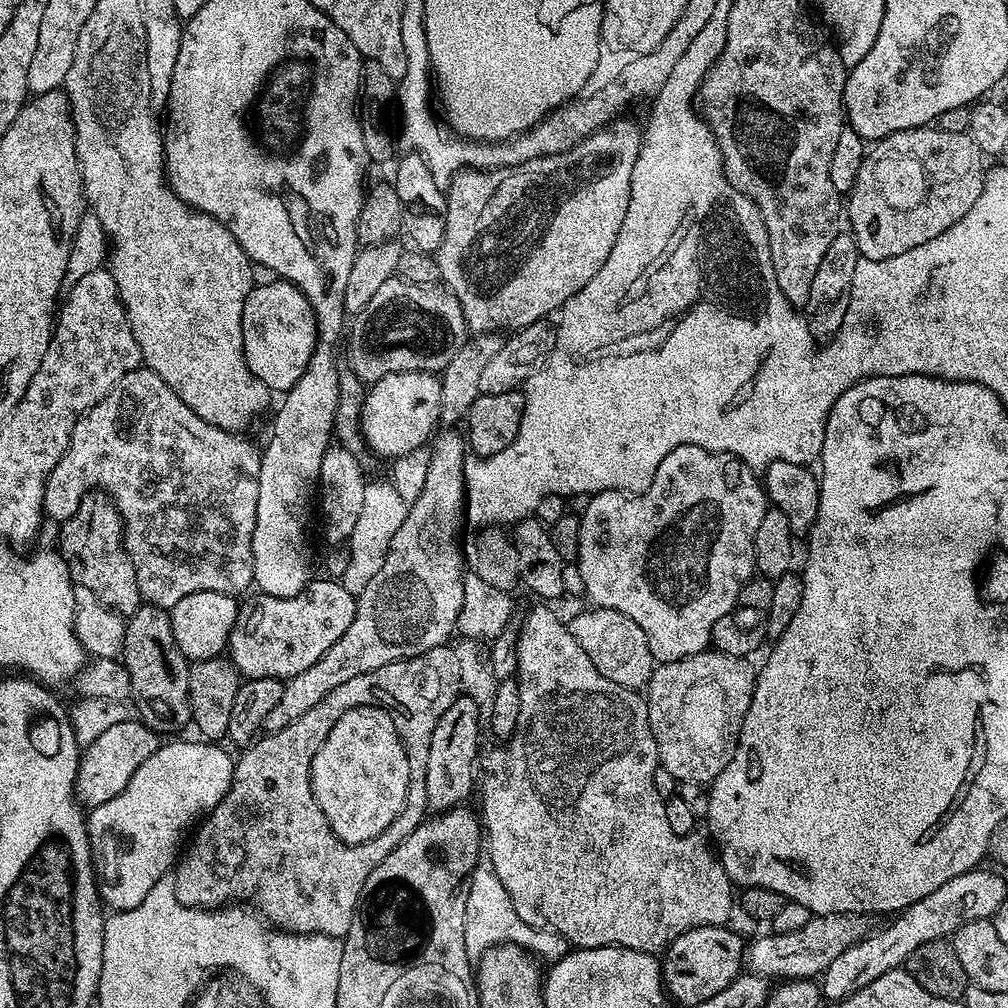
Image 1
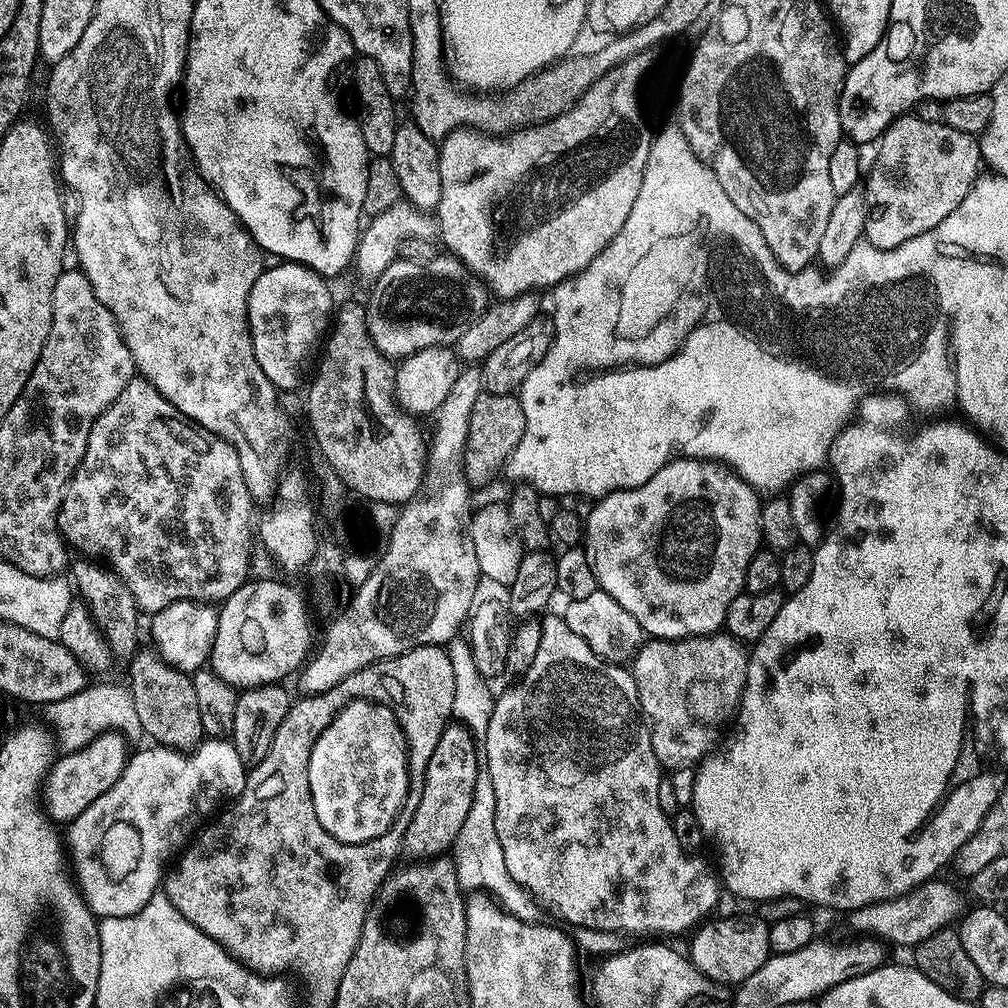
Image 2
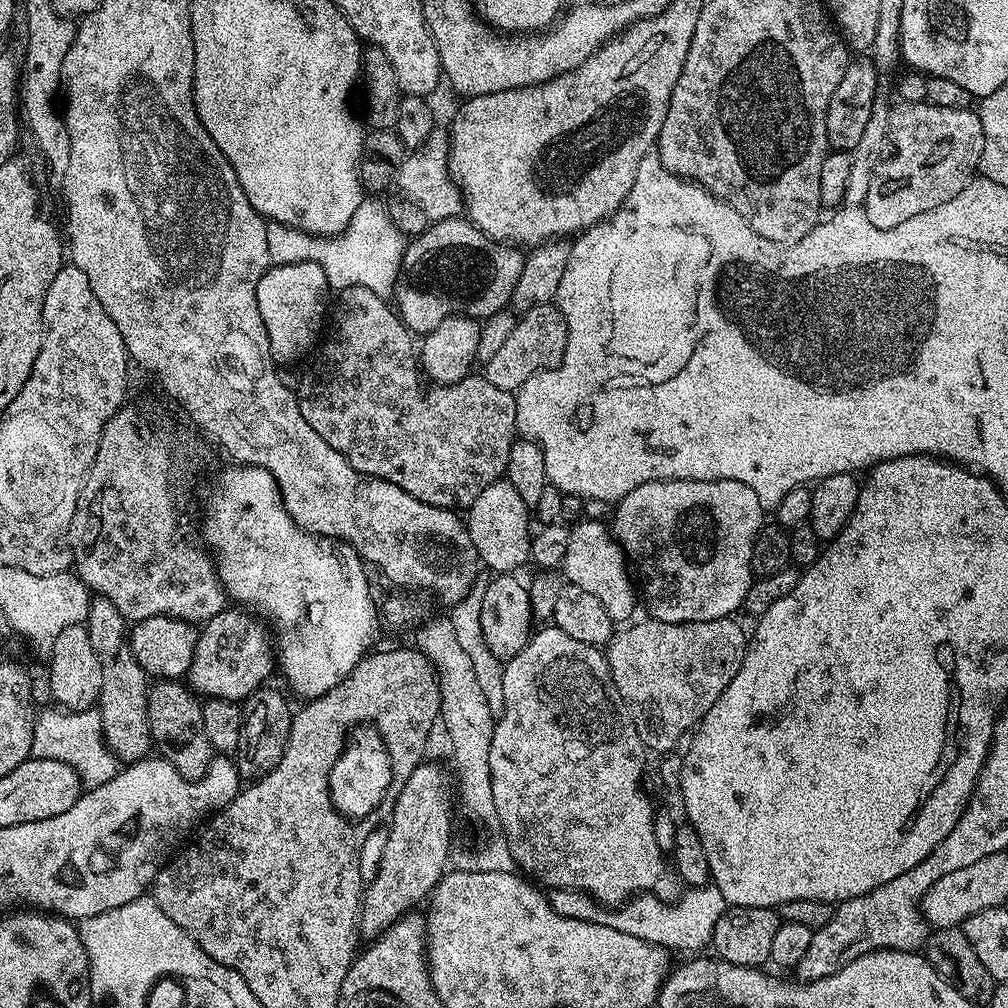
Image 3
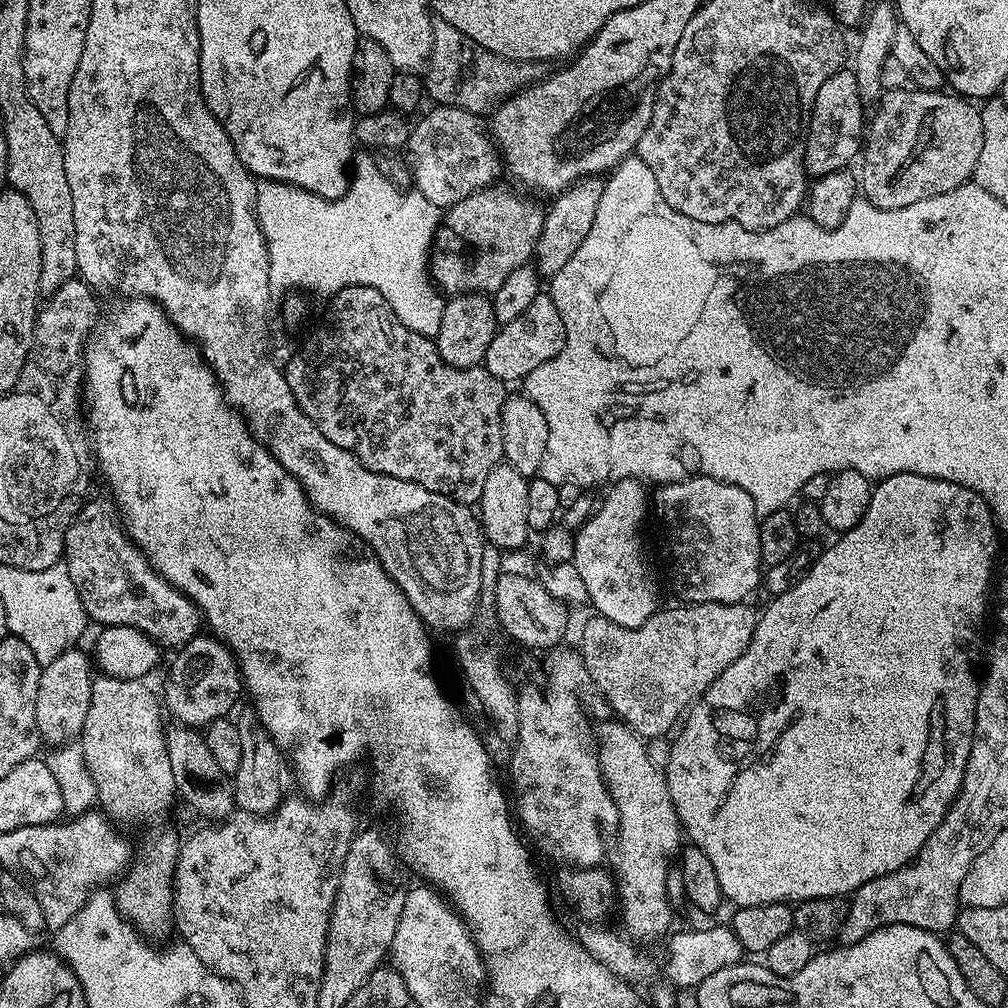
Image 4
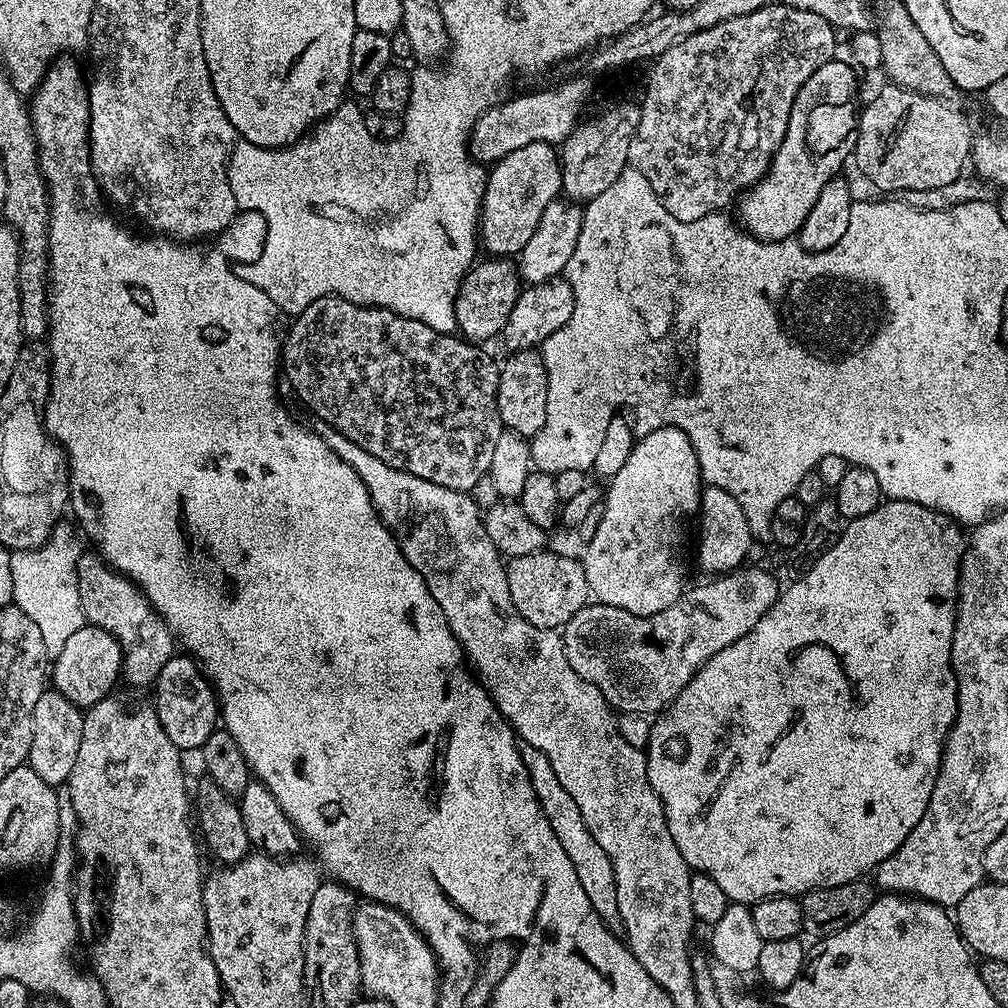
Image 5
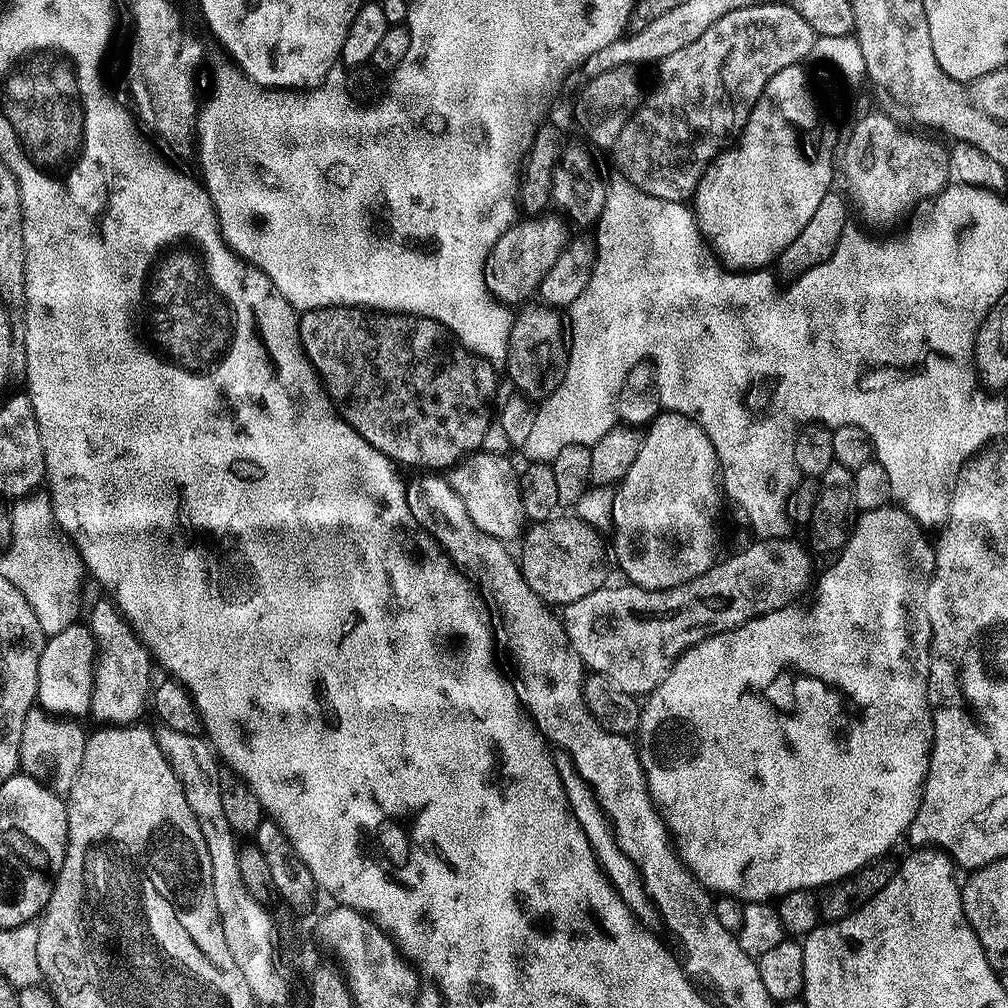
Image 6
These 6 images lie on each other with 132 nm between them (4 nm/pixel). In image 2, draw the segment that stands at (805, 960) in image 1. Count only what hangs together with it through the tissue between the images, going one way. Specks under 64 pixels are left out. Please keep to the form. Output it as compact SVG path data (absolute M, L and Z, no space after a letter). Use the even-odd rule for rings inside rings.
M940 879L928 880L910 889L905 896L883 900L865 908L856 908L853 912L847 913L846 920L860 931L857 933L871 934L889 945L890 943L909 944L909 946L921 944L923 940L930 938L930 934L949 927L963 913L966 906L959 890L952 883Z

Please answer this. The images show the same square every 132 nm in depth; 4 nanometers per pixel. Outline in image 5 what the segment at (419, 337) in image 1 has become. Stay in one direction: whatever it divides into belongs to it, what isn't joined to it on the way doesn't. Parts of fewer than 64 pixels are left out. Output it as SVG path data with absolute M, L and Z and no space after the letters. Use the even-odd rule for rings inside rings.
M530 142L530 146L521 146L518 150L510 150L506 158L496 161L491 165L484 181L484 203L480 214L479 239L489 257L512 258L524 249L526 242L534 235L534 230L542 222L542 214L552 200L557 199L564 187L564 173L562 161L557 149L546 142Z

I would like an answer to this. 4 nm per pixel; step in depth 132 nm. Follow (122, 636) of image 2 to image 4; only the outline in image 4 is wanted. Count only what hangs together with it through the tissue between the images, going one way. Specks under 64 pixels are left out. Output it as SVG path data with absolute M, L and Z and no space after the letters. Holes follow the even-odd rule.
M97 675L92 682L84 731L78 737L94 780L99 807L116 822L164 816L178 800L174 769L170 766L164 737L166 723L162 704L157 693L155 696L146 685L144 680Z

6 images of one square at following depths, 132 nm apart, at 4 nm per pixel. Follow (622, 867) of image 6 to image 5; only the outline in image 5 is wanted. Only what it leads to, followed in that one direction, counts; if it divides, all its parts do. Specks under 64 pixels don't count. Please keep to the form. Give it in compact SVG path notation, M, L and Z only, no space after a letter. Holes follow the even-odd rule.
M524 744L520 748L520 753L524 759L524 765L532 775L532 785L536 790L536 797L540 799L540 804L548 815L552 829L558 834L562 848L570 854L570 860L574 862L574 870L578 874L578 882L582 882L582 890L586 890L586 896L590 898L596 913L604 919L605 924L615 925L620 920L620 914L619 906L616 905L615 870L611 858L595 841L594 834L587 829L582 811L578 808L578 802L574 802L569 791L562 786L546 754L529 744Z

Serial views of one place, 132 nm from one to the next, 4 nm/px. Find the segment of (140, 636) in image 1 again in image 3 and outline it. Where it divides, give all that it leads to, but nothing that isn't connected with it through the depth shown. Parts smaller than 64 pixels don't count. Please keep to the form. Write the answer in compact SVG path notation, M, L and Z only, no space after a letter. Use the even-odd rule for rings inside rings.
M157 679L148 689L148 731L152 737L152 743L158 749L159 755L182 774L187 780L200 780L208 773L214 759L214 749L210 746L210 738L206 738L206 729L202 726L201 701L193 694L187 683L179 679Z

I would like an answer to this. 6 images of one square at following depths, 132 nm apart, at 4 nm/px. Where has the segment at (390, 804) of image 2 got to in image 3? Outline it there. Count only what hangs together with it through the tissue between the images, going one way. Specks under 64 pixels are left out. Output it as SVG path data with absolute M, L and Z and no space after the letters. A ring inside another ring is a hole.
M370 724L355 725L349 733L343 754L329 776L332 804L344 816L354 820L363 819L365 815L372 814L370 812L381 802L393 780L392 759L379 729Z

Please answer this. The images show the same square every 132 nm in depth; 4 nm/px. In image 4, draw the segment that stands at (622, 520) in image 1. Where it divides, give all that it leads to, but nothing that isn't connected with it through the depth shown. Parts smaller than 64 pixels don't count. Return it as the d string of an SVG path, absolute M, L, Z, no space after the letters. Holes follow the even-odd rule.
M699 474L657 487L655 491L654 512L660 515L660 520L668 531L668 552L672 555L672 564L676 567L680 588L684 591L683 599L693 604L738 604L747 601L747 596L762 584L760 520L750 494L746 494L746 490L742 490L737 484L727 484Z

